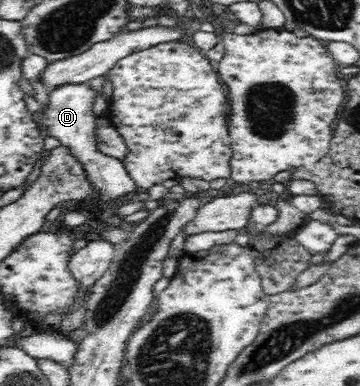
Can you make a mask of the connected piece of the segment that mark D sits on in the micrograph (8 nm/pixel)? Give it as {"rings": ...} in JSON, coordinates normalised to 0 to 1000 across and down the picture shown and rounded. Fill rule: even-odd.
{"rings":[[[244,212],[181,215],[153,225],[136,241],[133,269],[122,285],[119,308],[106,326],[122,350],[156,358],[172,378],[197,389],[197,399],[219,412],[219,422],[244,453],[247,474],[258,479],[264,495],[275,495],[275,508],[258,508],[258,534],[281,523],[308,523],[331,508],[381,497],[375,472],[361,461],[347,427],[333,415],[292,404],[272,389],[267,363],[269,303],[258,293],[264,233],[247,225]]]}

